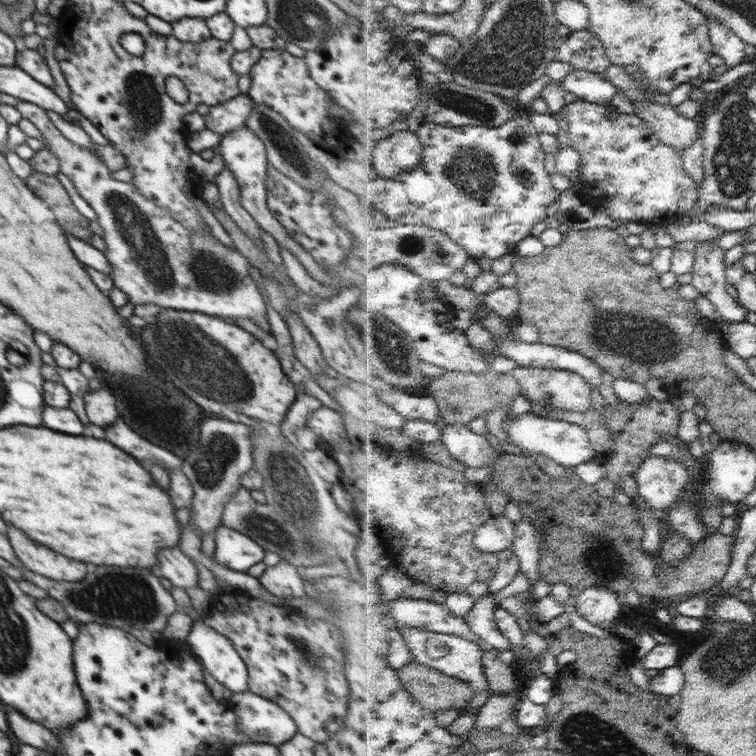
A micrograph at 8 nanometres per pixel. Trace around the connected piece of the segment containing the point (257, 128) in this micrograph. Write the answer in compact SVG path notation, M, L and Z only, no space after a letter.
M253 100L253 113L246 119L244 126L250 128L254 134L258 135L266 145L267 159L269 164L294 182L301 184L306 190L321 190L321 180L316 178L318 175L316 163L308 157L304 146L294 136L294 130L287 120L272 110L266 104L260 104Z

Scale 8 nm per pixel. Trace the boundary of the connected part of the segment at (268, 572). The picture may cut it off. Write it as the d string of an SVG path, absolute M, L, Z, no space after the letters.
M282 557L275 566L266 567L257 579L267 591L280 598L301 597L307 591L299 568L290 564L287 557Z

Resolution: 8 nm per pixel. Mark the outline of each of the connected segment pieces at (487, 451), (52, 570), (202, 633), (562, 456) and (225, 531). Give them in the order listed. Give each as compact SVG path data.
M447 424L443 430L442 442L460 462L460 467L492 467L498 460L496 448L488 441L486 435L474 432L469 425Z
M8 526L8 538L16 552L16 556L34 572L48 576L52 580L76 582L86 576L86 564L78 560L70 560L46 546L36 544L24 532L14 526Z
M196 620L185 641L214 680L233 693L249 690L247 666L227 636Z
M532 412L521 415L512 422L504 426L506 432L510 434L512 444L518 446L527 457L534 453L542 454L552 458L559 465L565 468L575 468L592 460L596 456L596 448L590 440L590 433L582 424L567 422L564 420L555 420L546 416L538 416Z
M221 524L215 534L215 561L230 570L247 572L264 558L262 546L233 528Z

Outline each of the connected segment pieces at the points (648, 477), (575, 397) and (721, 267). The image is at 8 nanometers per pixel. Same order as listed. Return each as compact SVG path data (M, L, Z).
M664 456L648 457L638 474L639 494L658 510L672 509L683 490L693 483L688 468Z
M522 367L515 371L530 402L586 413L592 408L592 385L582 374L563 369Z
M712 241L701 242L693 274L693 285L707 297L732 324L747 322L748 307L728 292L729 265L726 264L726 249Z

